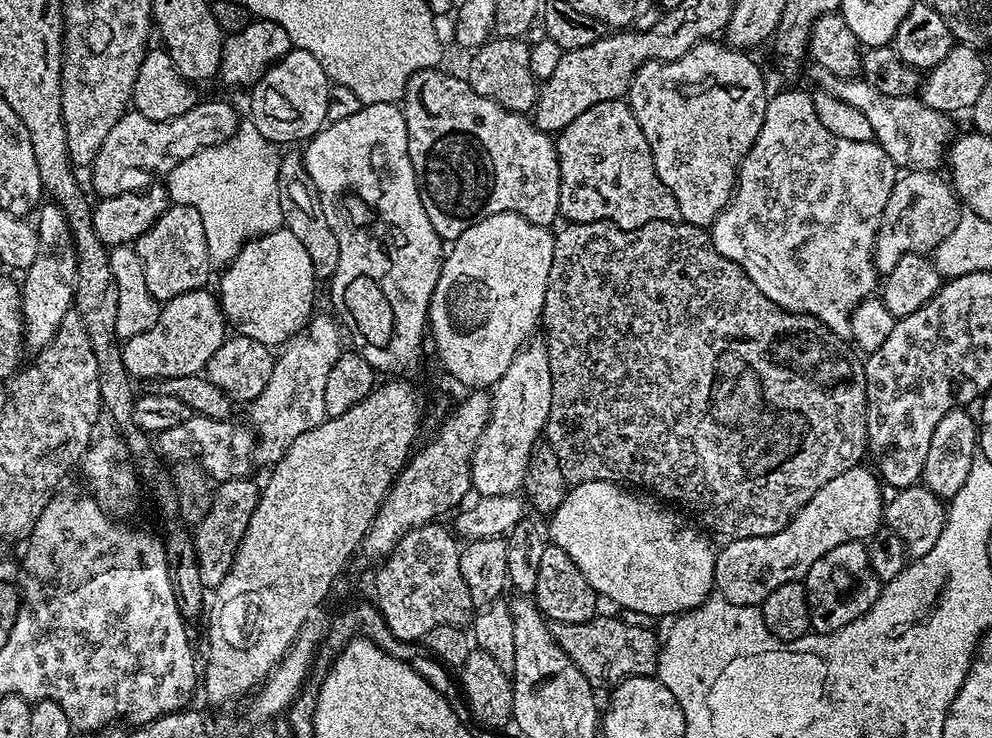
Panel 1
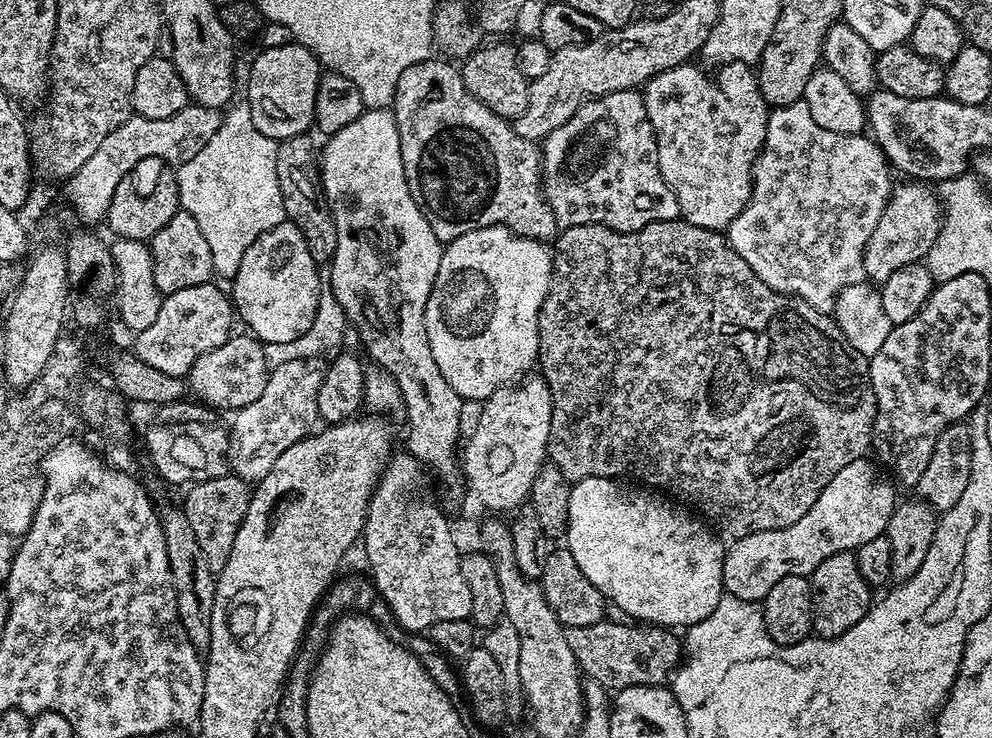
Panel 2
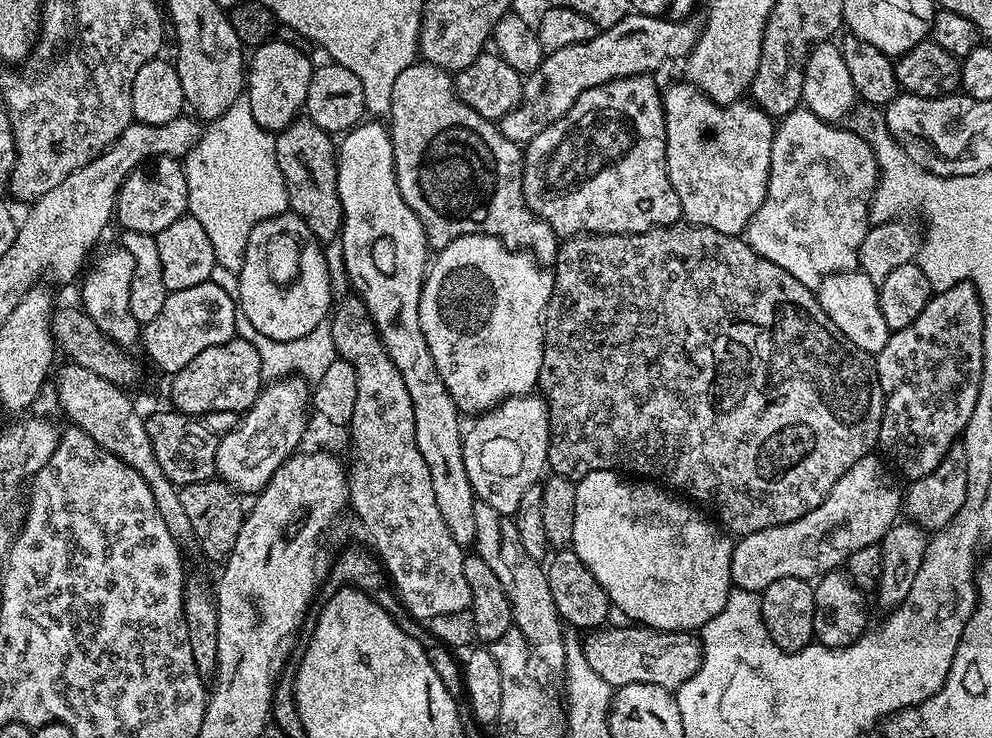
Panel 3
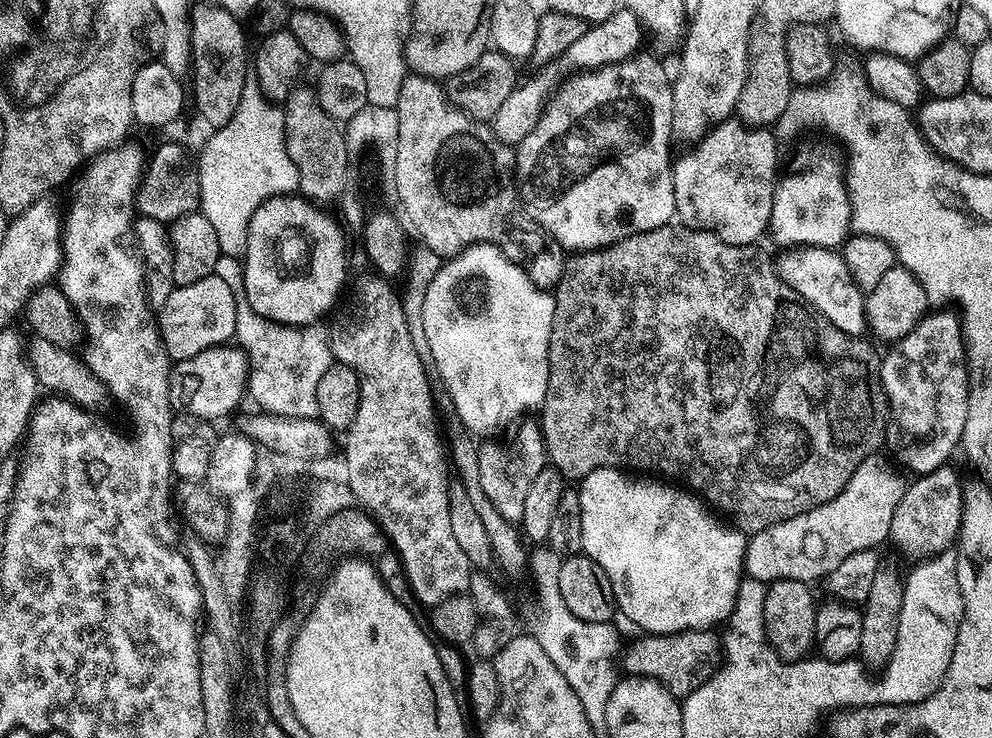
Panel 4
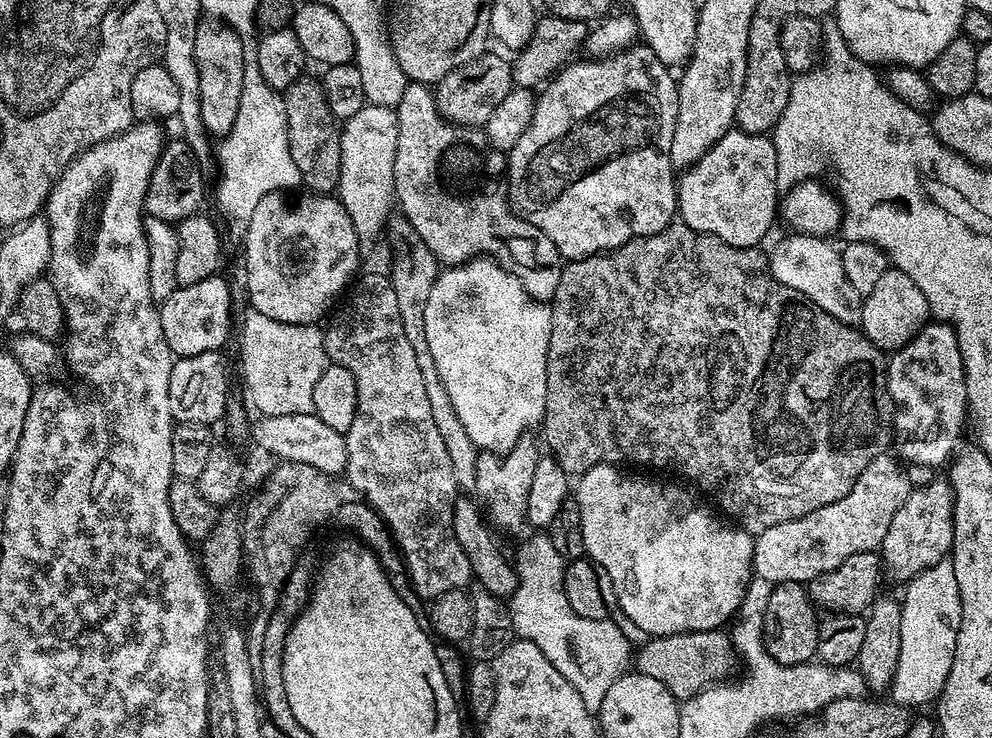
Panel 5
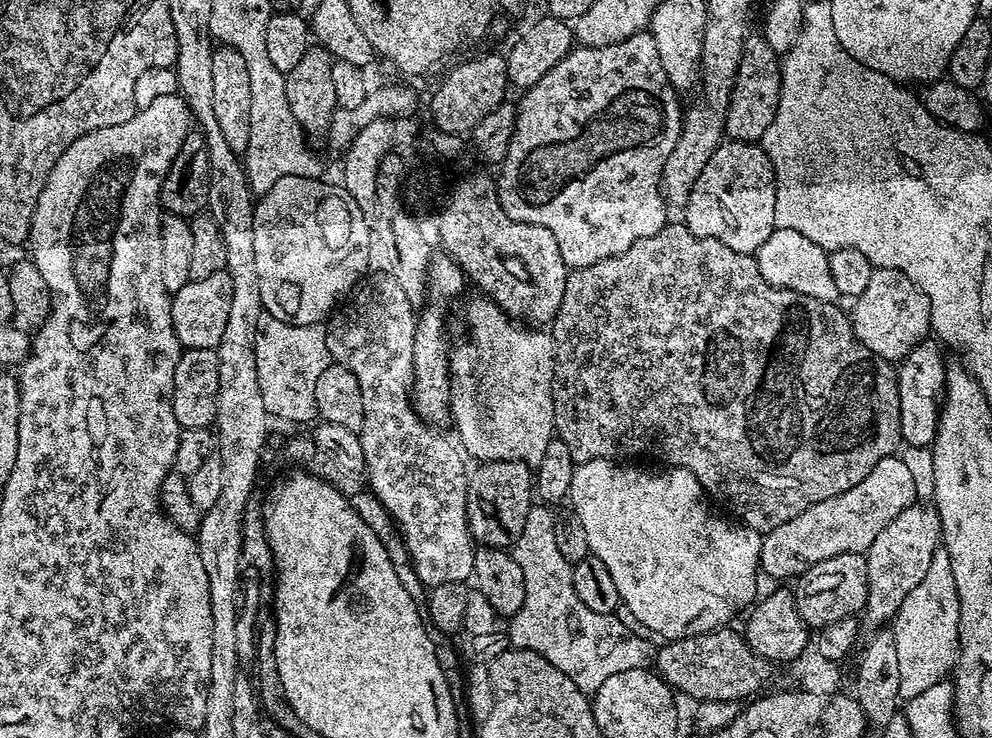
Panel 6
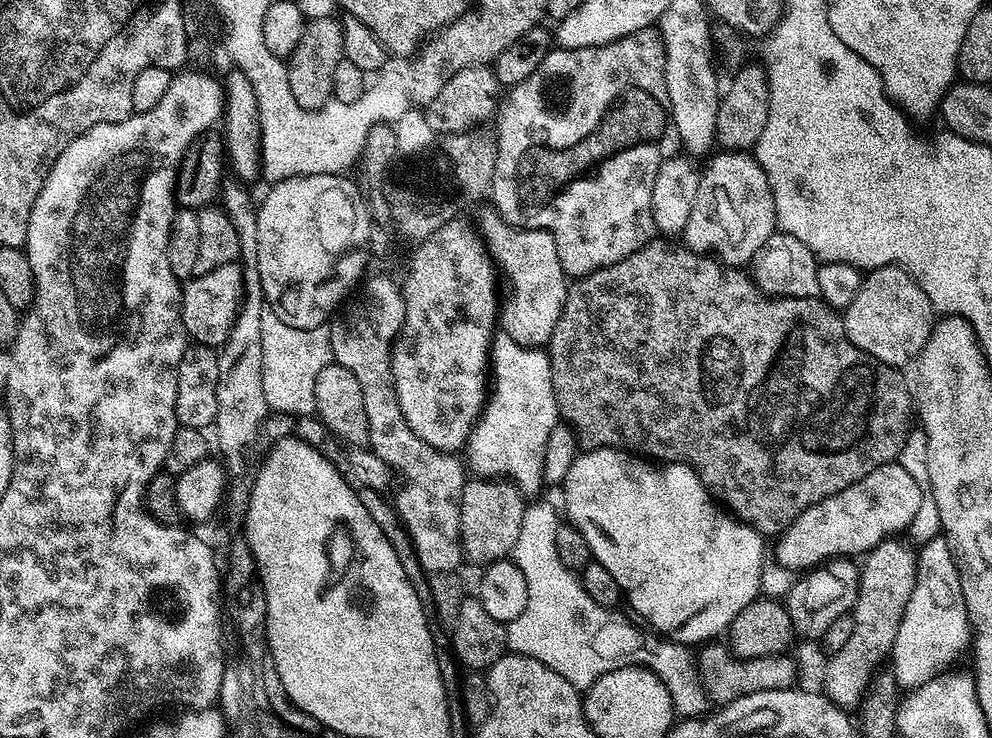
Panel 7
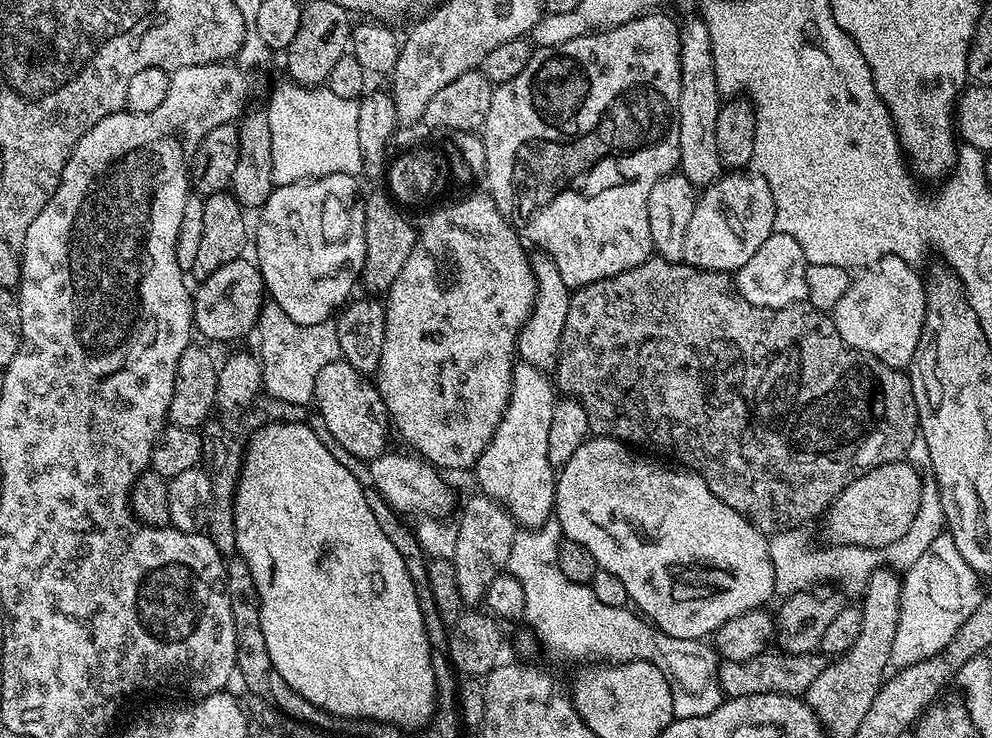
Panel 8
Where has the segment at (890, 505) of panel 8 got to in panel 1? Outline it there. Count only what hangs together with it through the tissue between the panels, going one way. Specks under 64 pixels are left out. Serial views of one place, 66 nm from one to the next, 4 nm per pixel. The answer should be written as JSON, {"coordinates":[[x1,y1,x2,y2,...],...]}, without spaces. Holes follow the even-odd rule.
{"coordinates":[[857,466,838,474,831,482,826,482,806,506,795,516,791,522,778,534,759,536,758,538,742,538,741,540,728,540,725,548,716,553,716,583,715,591,735,604,763,605,764,599,778,586,791,580,800,580,808,575,810,566,826,554,826,550,834,550,834,546,842,546,842,542,867,541,884,524,884,505,886,496,880,493,881,481,871,467]]}

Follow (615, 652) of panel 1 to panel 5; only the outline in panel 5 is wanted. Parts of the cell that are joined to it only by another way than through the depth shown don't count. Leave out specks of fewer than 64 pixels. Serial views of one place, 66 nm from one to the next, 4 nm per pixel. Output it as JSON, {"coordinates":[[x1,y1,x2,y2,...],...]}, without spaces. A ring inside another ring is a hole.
{"coordinates":[[713,630,710,632,679,632,678,634,670,634,669,636,653,636,645,639,645,644,639,645,638,651,634,656,635,671,646,674,650,678,654,678,657,682,662,682,662,686,666,686,666,690,670,690,670,694,674,694,674,698,678,702,687,702,693,696,704,691,713,682,724,682,733,675,732,667,738,664,738,653,732,646,731,635,724,630]]}

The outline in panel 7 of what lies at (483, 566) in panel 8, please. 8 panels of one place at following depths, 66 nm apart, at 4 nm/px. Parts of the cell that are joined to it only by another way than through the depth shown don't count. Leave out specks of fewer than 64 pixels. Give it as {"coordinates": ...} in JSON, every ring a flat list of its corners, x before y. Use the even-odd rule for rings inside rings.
{"coordinates":[[503,478,469,479,460,495,460,547,464,549,464,560,483,566,505,559,518,542,525,507,525,497,515,484]]}

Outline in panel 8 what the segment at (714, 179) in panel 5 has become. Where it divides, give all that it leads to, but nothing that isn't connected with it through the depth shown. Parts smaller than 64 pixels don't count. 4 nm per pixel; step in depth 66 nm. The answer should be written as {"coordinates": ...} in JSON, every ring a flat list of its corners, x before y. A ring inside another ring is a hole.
{"coordinates":[[732,170,721,175,699,193,693,206,693,213,686,226,684,236,683,263,692,268,700,268,704,272,735,274,740,267,757,253,766,238,770,238,776,227,776,211,774,210,774,194,770,194,770,186,755,174,744,170]]}

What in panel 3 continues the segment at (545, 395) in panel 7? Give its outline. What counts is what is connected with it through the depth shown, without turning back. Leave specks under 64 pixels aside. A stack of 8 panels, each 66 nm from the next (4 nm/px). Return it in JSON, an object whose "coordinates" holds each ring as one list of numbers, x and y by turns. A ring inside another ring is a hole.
{"coordinates":[[463,236,435,253,420,295,422,334,461,413,483,414,509,396,529,395,539,385,544,309,550,302,553,279,553,273,541,267,535,256,507,248,496,236]]}

